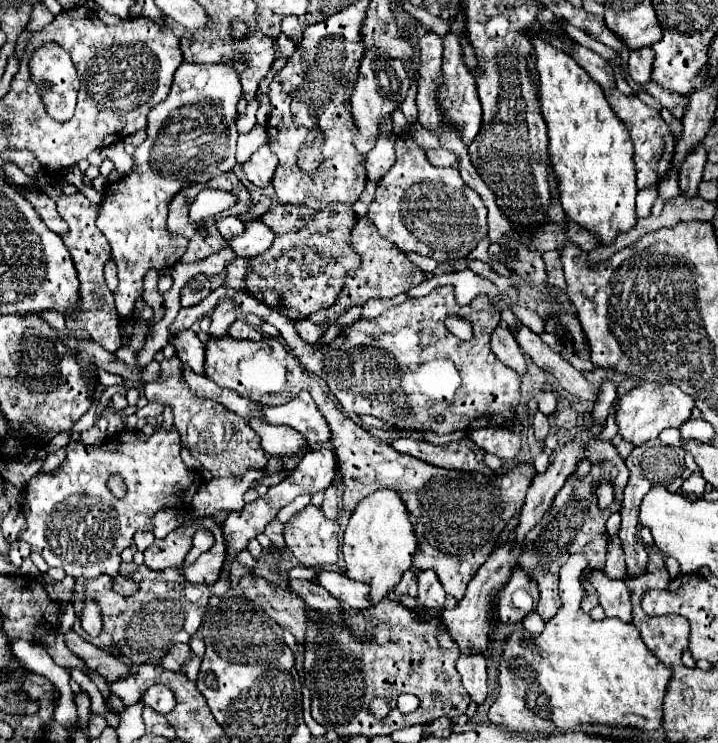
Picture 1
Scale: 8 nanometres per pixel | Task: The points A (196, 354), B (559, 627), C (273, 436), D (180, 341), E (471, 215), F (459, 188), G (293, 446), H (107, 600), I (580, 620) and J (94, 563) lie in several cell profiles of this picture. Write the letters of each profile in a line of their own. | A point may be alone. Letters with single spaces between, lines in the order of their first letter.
A D
B I
C G
E F
H
J

